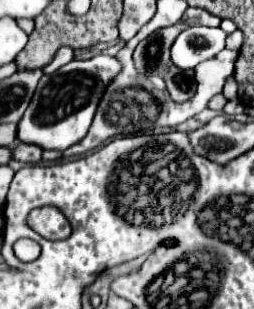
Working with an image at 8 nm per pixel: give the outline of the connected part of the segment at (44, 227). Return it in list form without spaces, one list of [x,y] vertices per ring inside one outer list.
[[[39,207],[39,209],[33,209],[29,213],[29,219],[27,219],[29,227],[33,227],[41,237],[45,239],[65,239],[69,237],[71,233],[71,225],[69,221],[65,219],[65,215],[61,211],[57,211],[55,207]]]

